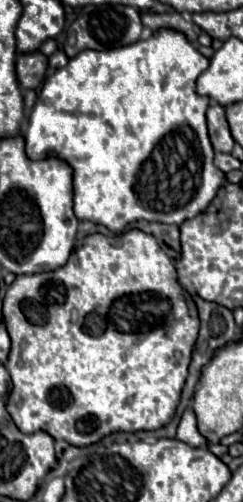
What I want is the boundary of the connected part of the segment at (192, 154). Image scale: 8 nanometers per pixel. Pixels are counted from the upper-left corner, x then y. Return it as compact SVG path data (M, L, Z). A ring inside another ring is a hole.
M160 29L144 41L136 41L128 47L120 47L120 49L112 49L112 51L90 51L90 49L80 51L74 59L68 61L66 67L54 71L42 85L42 91L30 113L28 129L24 133L28 159L40 161L46 157L60 157L62 161L66 161L72 167L74 215L80 221L92 221L92 223L104 225L114 233L122 233L128 223L140 221L140 219L168 223L168 225L182 225L186 219L192 219L198 213L202 213L226 181L224 173L214 165L214 149L208 139L208 129L206 129L208 99L200 99L200 95L196 95L196 79L198 79L200 71L204 71L204 67L208 67L208 59L204 55L200 55L182 33L172 31L172 29Z

